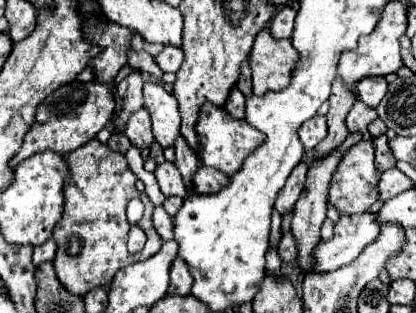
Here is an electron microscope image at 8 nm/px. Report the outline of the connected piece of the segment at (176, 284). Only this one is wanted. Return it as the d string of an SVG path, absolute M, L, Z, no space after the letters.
M176 257L172 267L170 267L170 287L168 293L170 295L188 295L192 287L192 279L190 279L190 271L186 267L186 263Z

